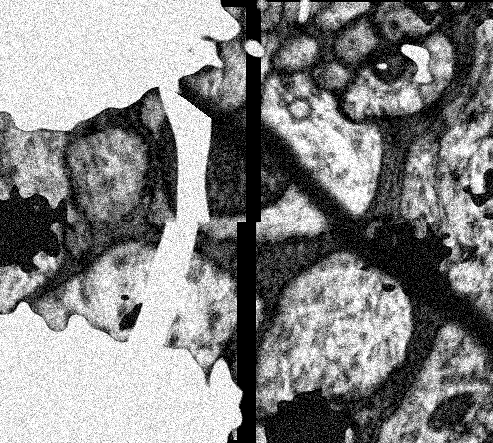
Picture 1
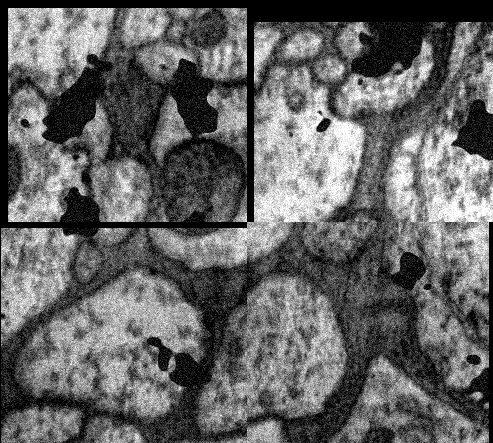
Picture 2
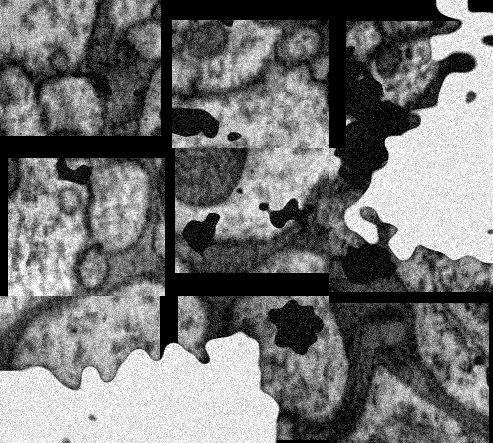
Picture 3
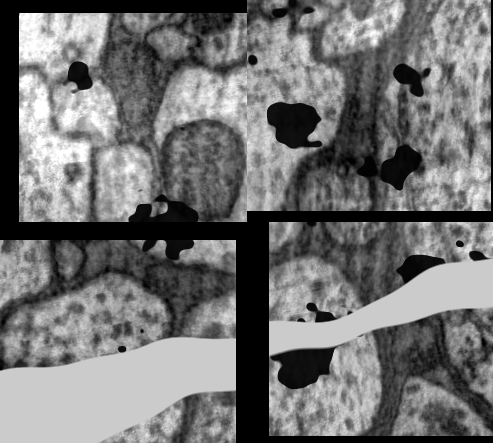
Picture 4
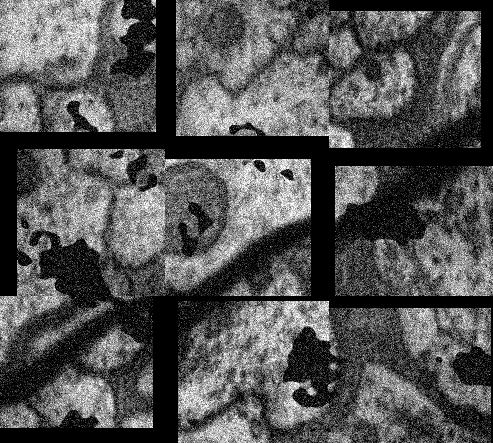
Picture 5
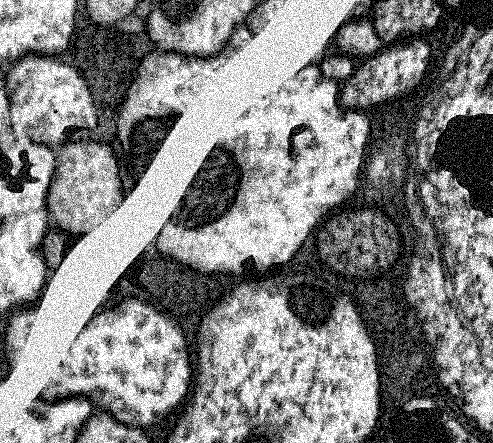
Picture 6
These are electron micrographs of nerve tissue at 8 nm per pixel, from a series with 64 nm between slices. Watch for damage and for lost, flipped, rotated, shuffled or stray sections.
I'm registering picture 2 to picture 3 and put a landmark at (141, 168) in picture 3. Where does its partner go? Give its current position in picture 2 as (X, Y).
(142, 167)

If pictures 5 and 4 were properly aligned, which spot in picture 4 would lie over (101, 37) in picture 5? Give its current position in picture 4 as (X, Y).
(109, 28)

